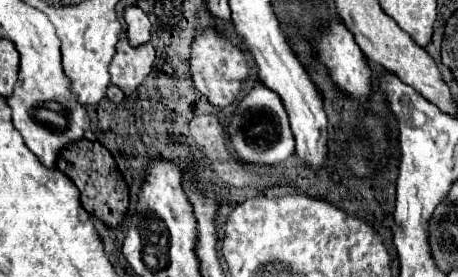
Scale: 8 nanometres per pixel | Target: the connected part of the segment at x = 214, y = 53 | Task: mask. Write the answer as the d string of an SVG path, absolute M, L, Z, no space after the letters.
M213 29L203 31L201 35L195 37L193 47L191 47L191 59L189 59L189 67L191 67L191 77L195 81L195 87L213 103L219 107L225 107L233 101L237 101L239 97L239 89L241 83L247 79L249 75L249 67L241 55L241 51L237 47L233 47L229 43L227 37L219 35Z

